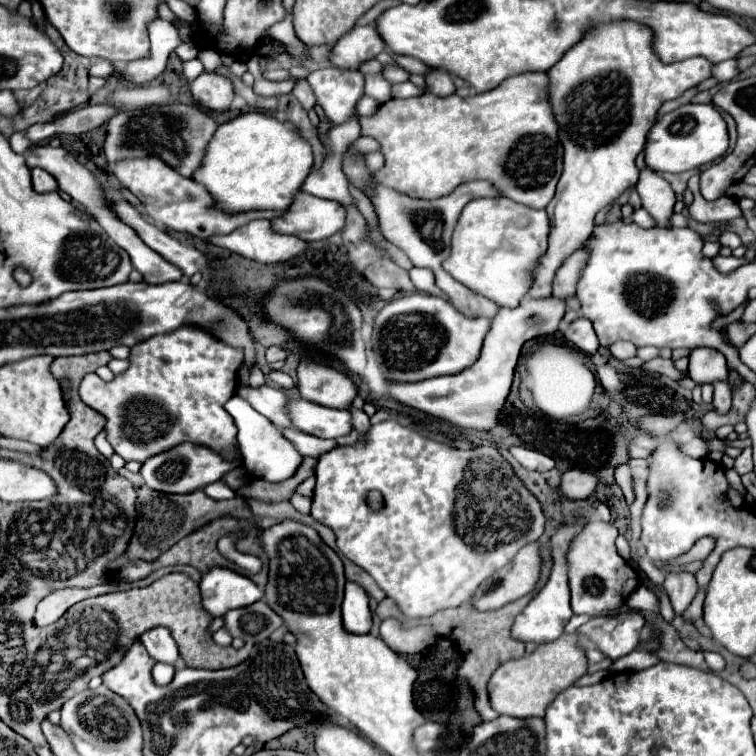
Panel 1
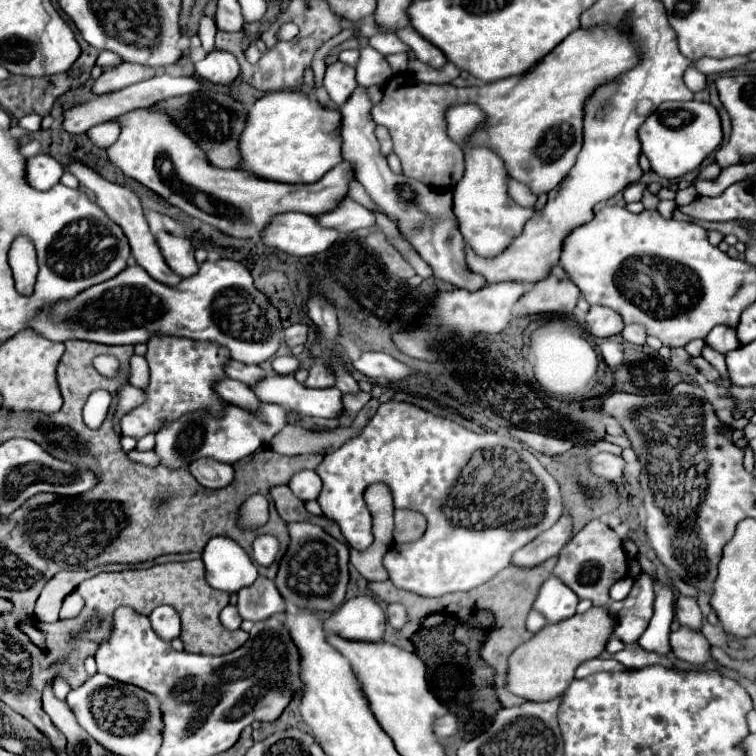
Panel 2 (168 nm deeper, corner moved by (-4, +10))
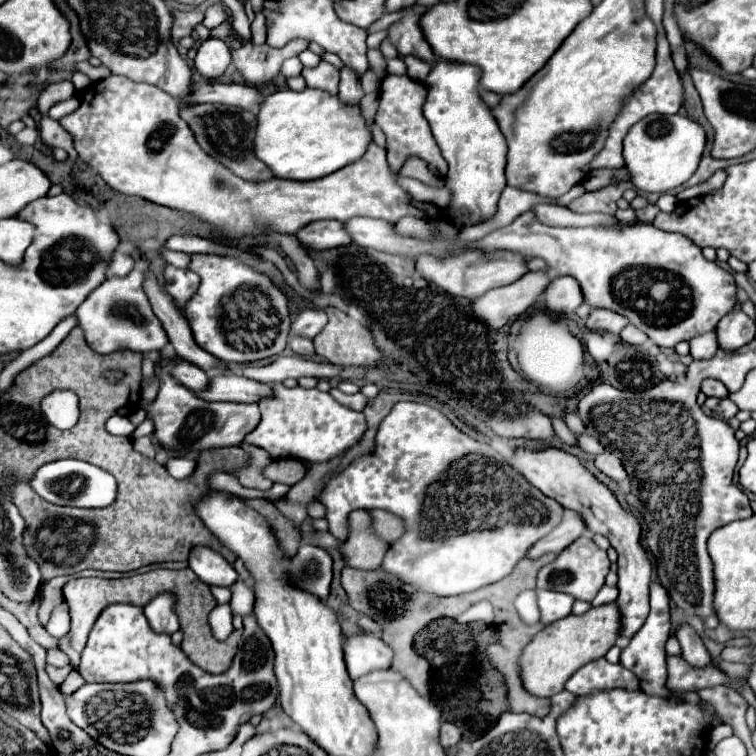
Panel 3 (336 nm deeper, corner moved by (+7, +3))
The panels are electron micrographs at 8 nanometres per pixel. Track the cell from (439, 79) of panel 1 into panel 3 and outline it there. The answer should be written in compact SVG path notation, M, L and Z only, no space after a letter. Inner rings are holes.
M405 15L387 29L387 41L399 51L399 55L413 55L421 61L435 63L437 57L431 51L419 29L419 15Z

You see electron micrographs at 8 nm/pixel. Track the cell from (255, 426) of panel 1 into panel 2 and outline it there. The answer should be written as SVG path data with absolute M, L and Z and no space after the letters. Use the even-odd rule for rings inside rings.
M224 378L214 382L214 392L232 404L240 404L242 408L252 408L252 412L256 412L256 396L252 396L252 390L246 384L240 384L238 380L232 378Z

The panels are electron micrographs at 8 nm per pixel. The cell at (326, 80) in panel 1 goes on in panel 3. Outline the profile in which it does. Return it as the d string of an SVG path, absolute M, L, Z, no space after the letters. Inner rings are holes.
M321 61L313 69L303 69L301 73L309 87L321 89L329 95L337 95L337 83L339 83L339 69L335 69L331 63Z

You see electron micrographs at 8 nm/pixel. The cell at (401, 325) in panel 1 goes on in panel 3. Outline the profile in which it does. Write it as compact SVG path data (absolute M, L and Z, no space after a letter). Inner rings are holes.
M529 271L521 279L511 285L497 287L487 291L485 295L471 301L473 315L485 319L493 329L501 329L503 325L511 323L519 315L531 307L537 297L545 291L547 283L551 281L551 273L547 271Z

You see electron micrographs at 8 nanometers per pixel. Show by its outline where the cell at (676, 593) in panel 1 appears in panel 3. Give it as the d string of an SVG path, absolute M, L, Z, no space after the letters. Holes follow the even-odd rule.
M687 623L679 625L679 629L675 631L675 637L679 639L681 653L683 653L683 659L687 663L691 663L695 667L703 667L703 665L711 663L711 655L705 649L703 639L699 637L699 633L693 627L689 627Z

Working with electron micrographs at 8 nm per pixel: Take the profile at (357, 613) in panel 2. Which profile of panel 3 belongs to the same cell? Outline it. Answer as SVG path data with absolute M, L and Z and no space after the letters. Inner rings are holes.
M371 633L343 635L343 653L351 679L391 667L393 657L393 651Z

